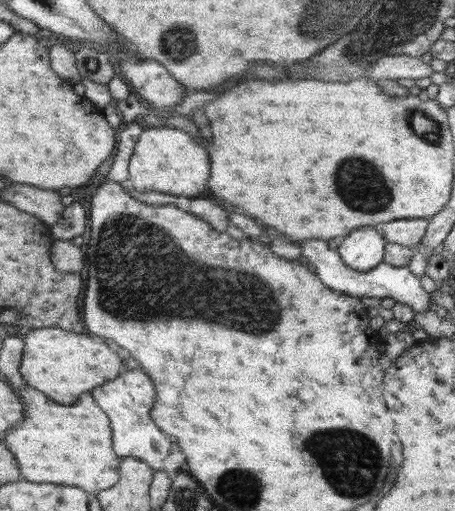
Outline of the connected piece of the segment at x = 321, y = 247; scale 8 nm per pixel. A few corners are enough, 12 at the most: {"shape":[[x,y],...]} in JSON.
{"shape":[[327,241],[294,243],[327,288],[391,300],[415,313],[429,293],[407,267],[345,266]]}

